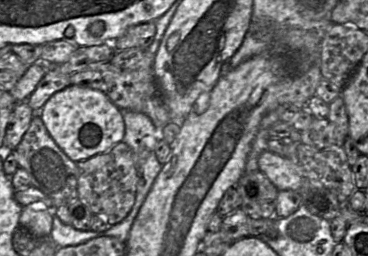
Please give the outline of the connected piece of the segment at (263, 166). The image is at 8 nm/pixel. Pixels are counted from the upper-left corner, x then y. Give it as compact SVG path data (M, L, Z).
M265 150L258 158L259 170L280 190L299 191L303 177L289 158Z

